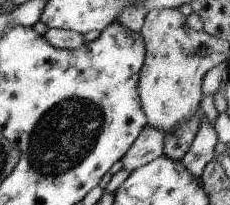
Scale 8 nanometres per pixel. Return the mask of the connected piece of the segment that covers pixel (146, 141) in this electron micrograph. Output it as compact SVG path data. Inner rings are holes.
M146 124L138 137L132 142L128 151L119 159L123 168L132 171L137 167L163 155L163 133L151 125Z

